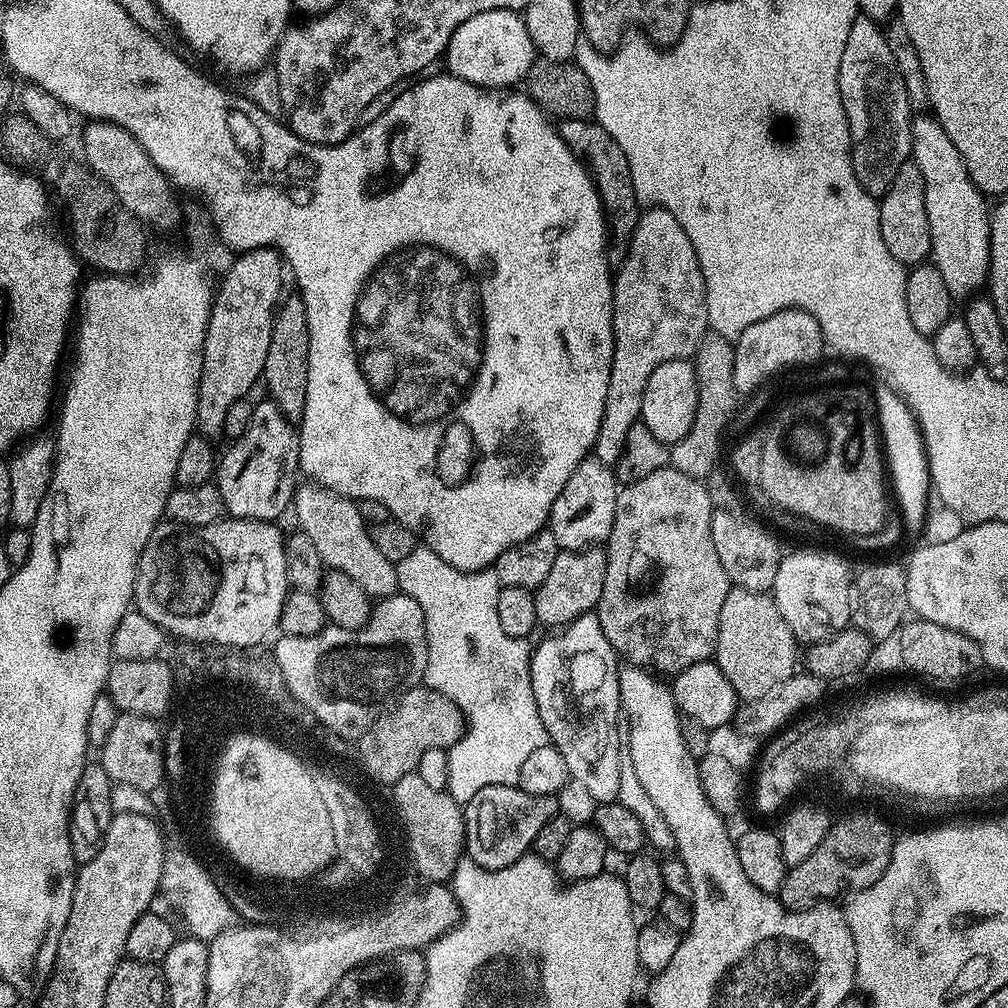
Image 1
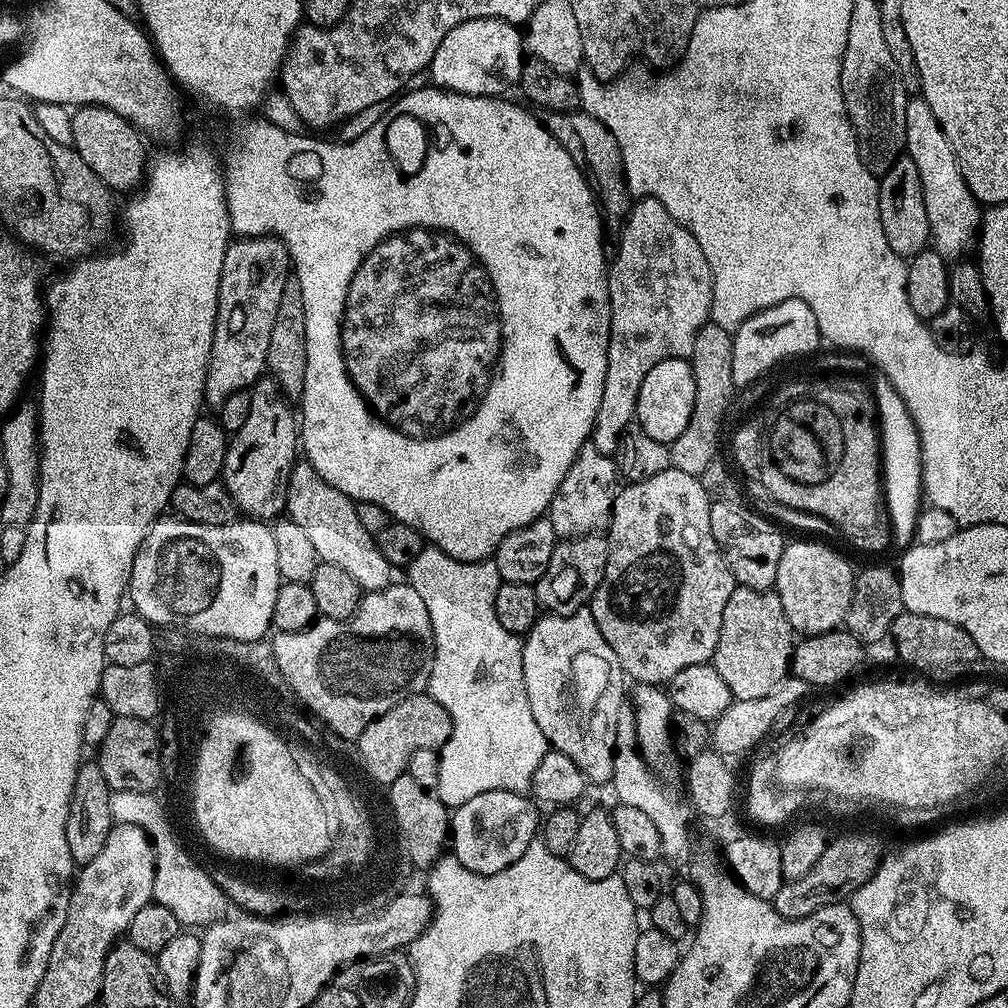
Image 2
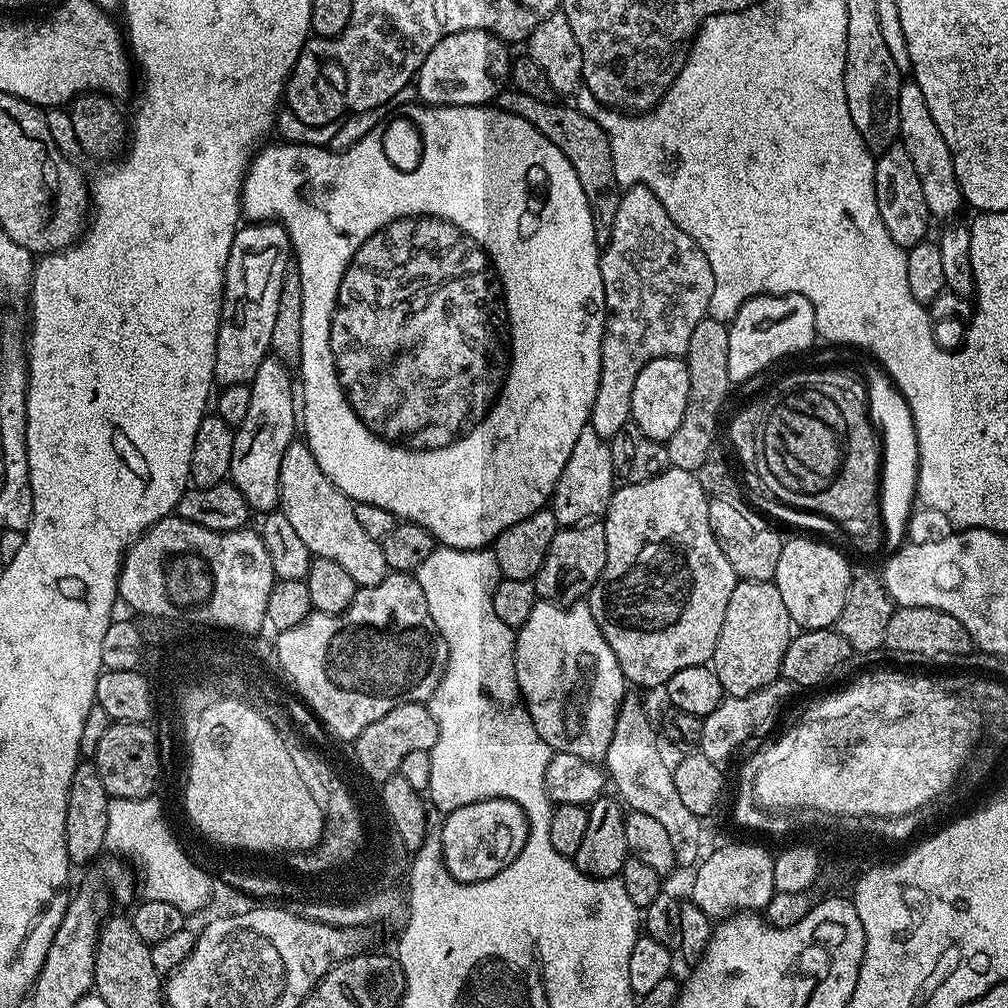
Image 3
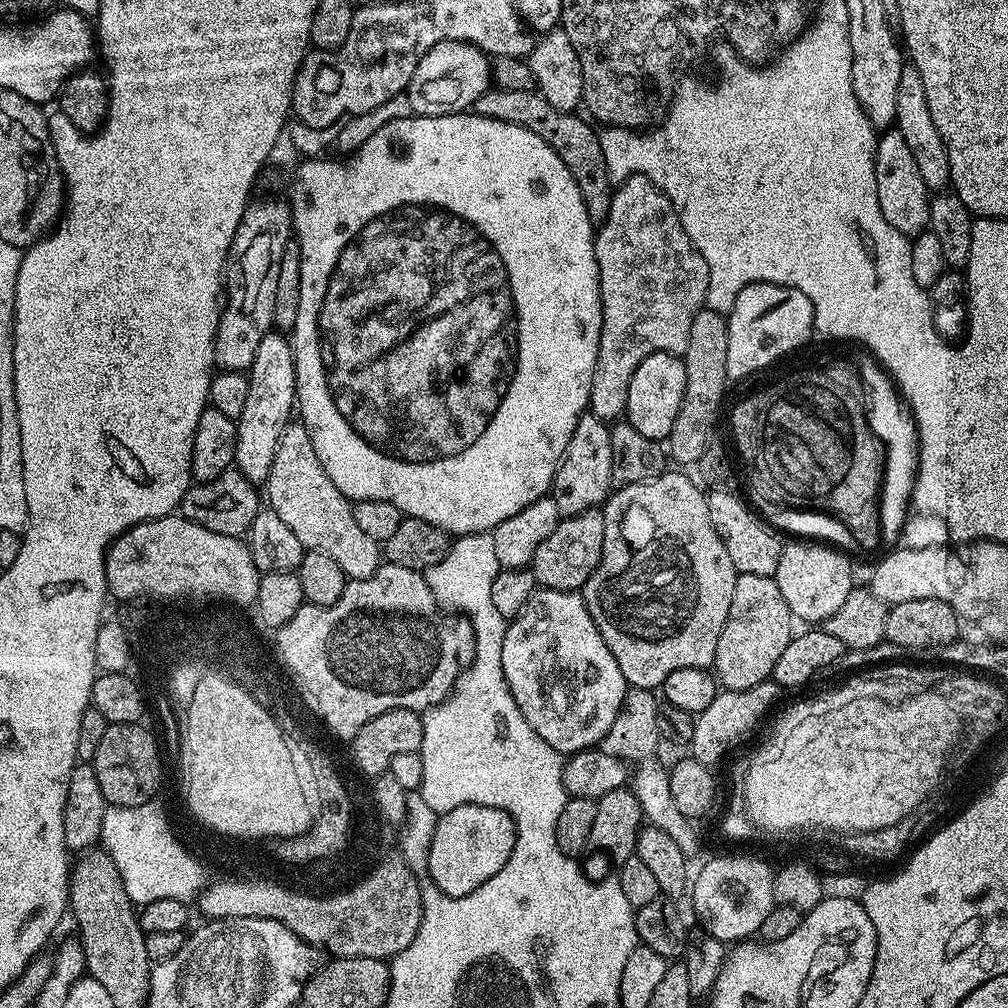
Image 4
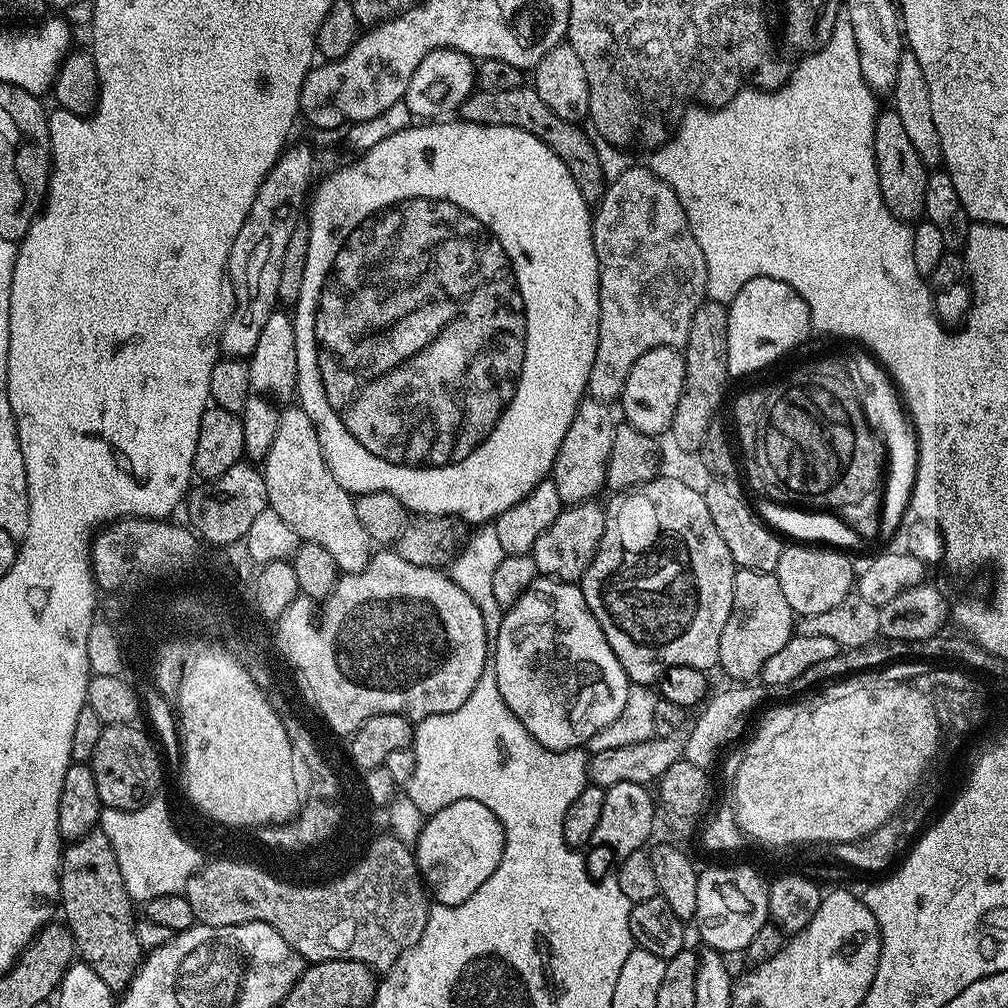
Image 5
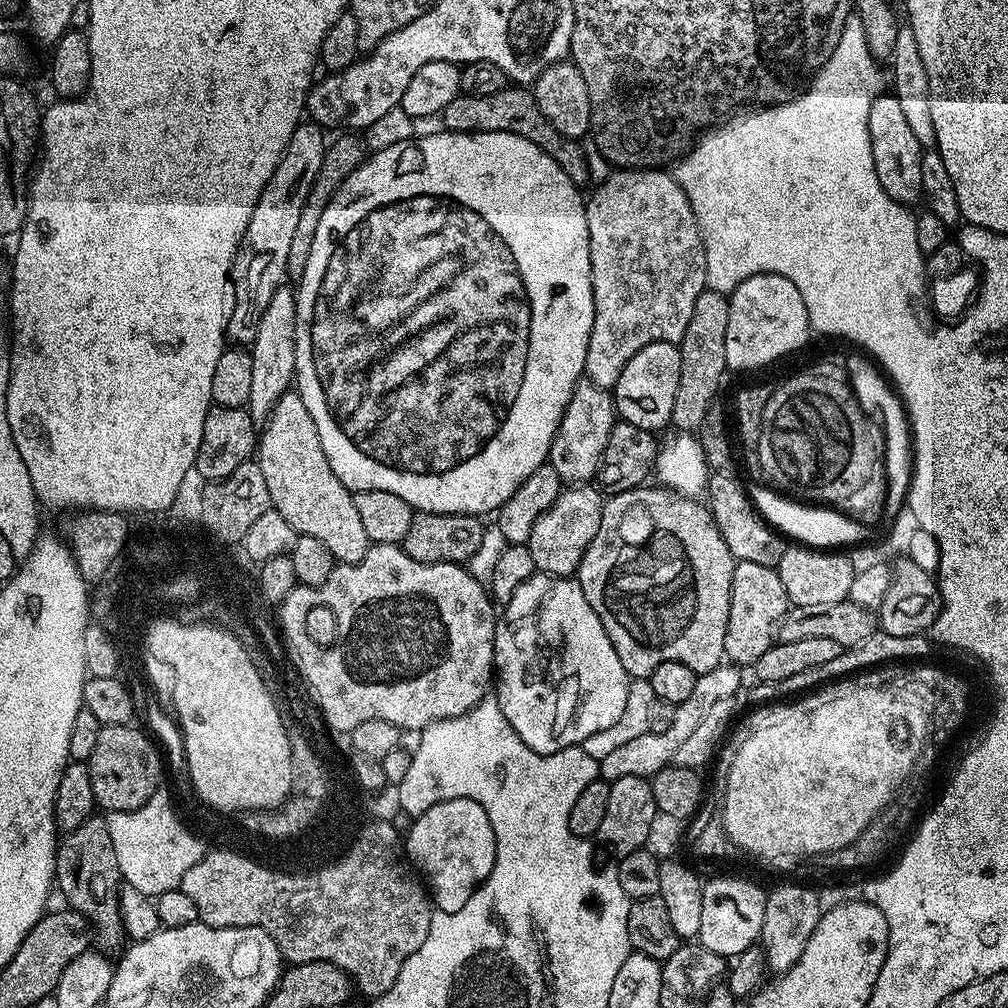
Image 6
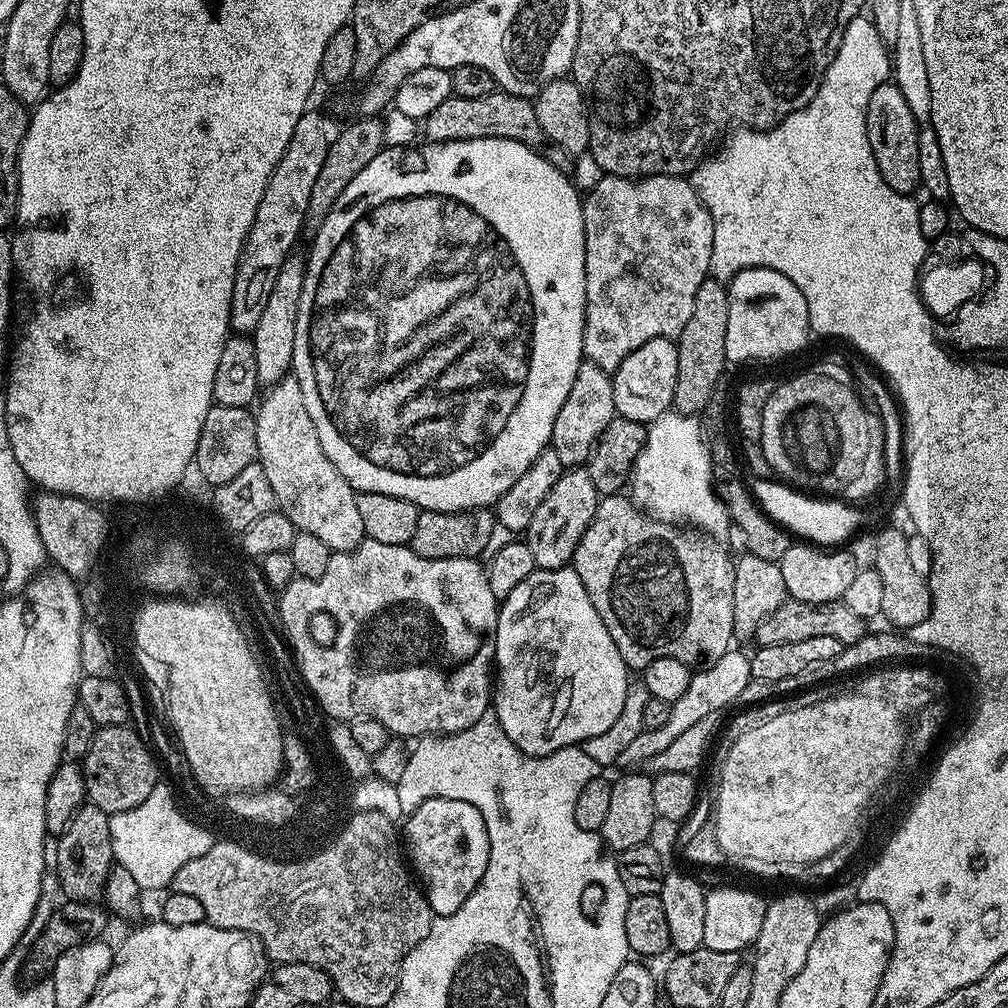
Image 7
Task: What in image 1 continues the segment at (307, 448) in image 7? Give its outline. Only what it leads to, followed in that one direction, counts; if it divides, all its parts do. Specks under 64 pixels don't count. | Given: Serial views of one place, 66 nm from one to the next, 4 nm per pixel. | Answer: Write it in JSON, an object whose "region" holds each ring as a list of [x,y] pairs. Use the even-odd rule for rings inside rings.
{"region":[[[304,482],[297,487],[290,508],[293,513],[296,511],[299,531],[314,542],[325,569],[350,574],[350,578],[354,578],[354,582],[358,582],[358,586],[362,586],[370,597],[397,595],[396,565],[379,552],[378,546],[374,546],[369,525],[365,524],[362,514],[358,514],[355,499],[339,496],[320,484]]]}

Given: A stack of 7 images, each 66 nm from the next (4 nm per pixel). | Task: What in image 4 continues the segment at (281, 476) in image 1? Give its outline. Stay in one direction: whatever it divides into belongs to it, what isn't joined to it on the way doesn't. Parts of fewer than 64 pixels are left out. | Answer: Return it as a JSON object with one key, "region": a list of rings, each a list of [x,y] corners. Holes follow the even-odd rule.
{"region":[[[279,330],[265,332],[258,342],[258,354],[254,354],[252,367],[246,372],[250,391],[246,407],[236,421],[235,471],[257,486],[263,485],[270,474],[270,462],[274,462],[274,450],[278,450],[278,438],[293,419],[296,403],[296,355],[292,353],[292,341]]]}

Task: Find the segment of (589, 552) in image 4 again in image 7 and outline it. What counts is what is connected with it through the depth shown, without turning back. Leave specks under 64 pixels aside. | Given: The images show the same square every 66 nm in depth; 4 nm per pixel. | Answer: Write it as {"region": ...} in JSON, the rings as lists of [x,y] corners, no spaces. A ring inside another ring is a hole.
{"region":[[[587,467],[566,470],[560,475],[554,490],[546,494],[542,506],[538,506],[534,518],[530,518],[526,533],[526,543],[530,546],[530,554],[534,554],[537,568],[567,568],[571,565],[574,550],[582,534],[586,534],[586,526],[590,526],[601,499],[600,493],[594,490],[594,482],[590,482]]]}

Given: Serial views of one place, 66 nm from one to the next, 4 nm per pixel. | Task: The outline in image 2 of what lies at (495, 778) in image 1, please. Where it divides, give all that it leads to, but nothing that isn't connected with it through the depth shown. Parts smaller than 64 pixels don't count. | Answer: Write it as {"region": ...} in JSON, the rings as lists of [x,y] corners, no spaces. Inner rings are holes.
{"region":[[[426,546],[410,562],[406,569],[406,582],[414,590],[418,590],[418,595],[422,597],[422,602],[426,602],[426,610],[430,614],[430,626],[434,630],[434,666],[430,670],[430,682],[426,692],[434,698],[434,702],[441,704],[450,714],[452,719],[452,733],[450,738],[440,749],[440,773],[438,774],[438,786],[434,790],[435,795],[440,797],[442,803],[449,806],[459,806],[465,804],[470,798],[478,794],[486,794],[490,790],[506,790],[507,792],[527,793],[532,787],[532,775],[538,768],[538,762],[550,750],[548,739],[538,730],[538,722],[534,722],[534,714],[530,710],[530,698],[526,698],[526,682],[522,678],[522,650],[524,649],[521,637],[515,636],[510,630],[505,630],[498,622],[498,614],[494,614],[494,594],[498,586],[502,583],[498,574],[498,566],[495,559],[479,560],[478,562],[462,562],[453,558],[451,552],[443,552],[441,548]]]}

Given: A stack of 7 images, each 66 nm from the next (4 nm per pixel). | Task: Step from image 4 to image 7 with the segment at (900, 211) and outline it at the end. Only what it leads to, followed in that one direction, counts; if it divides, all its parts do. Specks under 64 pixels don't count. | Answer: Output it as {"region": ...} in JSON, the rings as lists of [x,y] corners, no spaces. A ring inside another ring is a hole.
{"region":[[[894,82],[877,83],[868,94],[866,114],[866,138],[868,150],[874,154],[876,168],[882,174],[884,184],[892,192],[912,194],[915,188],[921,187],[918,170],[918,138],[921,125],[916,115],[910,110],[902,90]]]}

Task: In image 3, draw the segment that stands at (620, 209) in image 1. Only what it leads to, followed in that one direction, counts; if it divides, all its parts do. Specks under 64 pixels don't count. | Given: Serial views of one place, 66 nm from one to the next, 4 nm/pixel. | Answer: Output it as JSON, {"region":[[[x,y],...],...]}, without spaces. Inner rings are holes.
{"region":[[[515,90],[501,91],[498,97],[499,107],[515,116],[526,118],[534,130],[546,134],[566,158],[570,158],[570,166],[578,174],[578,182],[582,182],[582,190],[586,190],[586,198],[590,202],[590,210],[596,227],[596,243],[603,246],[608,243],[610,230],[614,226],[614,214],[618,214],[618,202],[622,189],[614,178],[614,162],[610,154],[608,132],[594,118],[590,118],[579,107],[567,108],[564,104],[556,104],[552,100],[530,98],[530,94],[522,94]]]}

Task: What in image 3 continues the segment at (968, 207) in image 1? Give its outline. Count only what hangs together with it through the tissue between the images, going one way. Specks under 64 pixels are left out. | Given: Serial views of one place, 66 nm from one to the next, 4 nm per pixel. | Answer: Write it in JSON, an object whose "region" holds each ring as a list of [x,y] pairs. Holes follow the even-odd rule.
{"region":[[[915,82],[901,83],[898,90],[898,110],[900,111],[898,140],[910,154],[914,170],[918,170],[918,182],[922,182],[922,195],[926,198],[929,217],[954,215],[959,208],[965,207],[965,202],[954,174],[950,146],[946,146],[946,138],[942,138],[942,130],[938,130],[933,116],[930,115],[930,109],[926,107],[926,98]]]}

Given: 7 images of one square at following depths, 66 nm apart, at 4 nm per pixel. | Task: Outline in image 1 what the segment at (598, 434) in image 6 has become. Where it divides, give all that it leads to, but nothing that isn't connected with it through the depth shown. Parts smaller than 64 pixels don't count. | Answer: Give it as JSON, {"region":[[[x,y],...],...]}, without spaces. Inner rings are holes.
{"region":[[[589,454],[578,470],[570,474],[570,482],[562,486],[562,494],[554,498],[554,506],[548,515],[547,531],[554,534],[554,542],[558,542],[560,549],[566,552],[583,552],[586,548],[603,545],[612,533],[618,497],[620,488],[613,465]]]}

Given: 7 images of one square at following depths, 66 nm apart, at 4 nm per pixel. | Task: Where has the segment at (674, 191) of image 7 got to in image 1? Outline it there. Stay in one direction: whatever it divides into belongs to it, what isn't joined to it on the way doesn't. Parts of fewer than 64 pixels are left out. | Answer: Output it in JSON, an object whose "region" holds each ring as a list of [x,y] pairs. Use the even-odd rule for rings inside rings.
{"region":[[[661,208],[641,211],[638,226],[628,243],[628,256],[615,269],[612,281],[612,329],[614,358],[610,386],[606,386],[606,410],[598,430],[594,455],[616,465],[626,446],[630,426],[640,420],[642,394],[650,374],[671,360],[692,360],[702,338],[709,335],[706,282],[698,254],[678,226],[678,218]]]}

